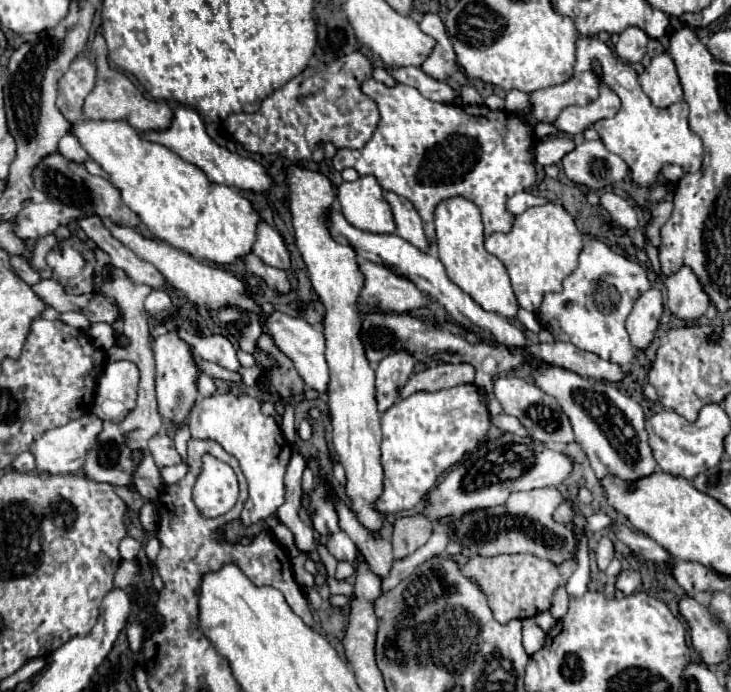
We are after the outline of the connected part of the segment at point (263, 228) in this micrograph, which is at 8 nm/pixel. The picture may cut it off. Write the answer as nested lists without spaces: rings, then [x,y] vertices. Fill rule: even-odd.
[[[265,221],[259,223],[259,227],[257,227],[257,241],[253,245],[253,253],[261,261],[265,261],[265,265],[269,265],[269,267],[277,267],[277,269],[291,267],[291,255],[285,247],[281,235]]]

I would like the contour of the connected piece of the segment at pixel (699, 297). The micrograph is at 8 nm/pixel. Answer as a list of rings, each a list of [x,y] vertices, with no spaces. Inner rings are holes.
[[[647,245],[647,257],[653,265],[653,271],[663,279],[663,283],[667,287],[669,311],[683,321],[699,319],[709,309],[711,301],[709,301],[709,295],[705,293],[701,281],[693,273],[693,269],[683,265],[679,271],[671,273],[671,275],[663,275],[659,259],[657,259],[657,251],[653,245]]]

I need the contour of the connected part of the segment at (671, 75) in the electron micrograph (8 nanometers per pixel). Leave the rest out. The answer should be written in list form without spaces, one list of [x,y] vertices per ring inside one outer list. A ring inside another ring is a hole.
[[[667,51],[651,59],[651,65],[639,75],[639,83],[655,107],[669,107],[683,101],[679,75]]]

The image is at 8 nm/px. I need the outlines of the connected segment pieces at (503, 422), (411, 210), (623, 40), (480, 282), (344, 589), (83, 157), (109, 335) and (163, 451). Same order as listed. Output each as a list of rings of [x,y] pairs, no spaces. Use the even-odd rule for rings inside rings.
[[[501,413],[501,415],[495,415],[495,417],[491,419],[491,423],[497,425],[501,431],[509,431],[509,433],[515,433],[515,435],[521,435],[521,437],[527,435],[525,427],[519,423],[517,417],[511,417],[511,415],[503,415],[503,413]]]
[[[387,193],[385,199],[389,201],[389,205],[393,209],[397,235],[403,237],[405,241],[409,241],[411,245],[415,245],[417,249],[429,251],[431,243],[425,237],[425,231],[423,231],[423,225],[421,225],[421,217],[415,211],[415,207],[407,199],[403,199],[403,197],[395,195],[395,193]]]
[[[627,27],[619,35],[615,51],[621,59],[625,59],[629,63],[637,63],[643,59],[645,51],[647,51],[647,41],[649,41],[649,37],[639,27]]]
[[[449,197],[435,209],[437,255],[445,265],[447,277],[471,295],[485,311],[499,313],[507,319],[515,317],[519,305],[513,295],[505,265],[483,247],[483,223],[479,209],[465,197]]]
[[[329,579],[329,587],[331,587],[331,593],[343,593],[347,595],[349,599],[355,597],[353,593],[353,585],[349,581],[337,581],[337,579]]]
[[[67,133],[61,141],[59,141],[59,153],[73,161],[73,163],[85,163],[89,159],[89,155],[85,153],[85,149],[81,149],[81,143],[77,141],[77,137],[73,137],[71,133]]]
[[[93,323],[89,329],[89,337],[95,341],[97,347],[113,347],[113,345],[125,345],[125,337],[115,339],[113,327],[107,323]]]
[[[165,431],[157,433],[157,435],[149,441],[149,451],[151,451],[157,467],[179,465],[179,463],[181,463],[181,455],[177,453],[173,439],[171,439]]]

